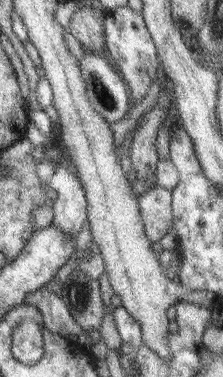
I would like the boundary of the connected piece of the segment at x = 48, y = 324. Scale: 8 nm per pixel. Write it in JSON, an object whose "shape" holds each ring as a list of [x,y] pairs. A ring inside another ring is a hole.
{"shape":[[[47,288],[28,293],[25,303],[35,306],[44,317],[44,328],[61,336],[89,334],[74,320],[63,298]]]}

